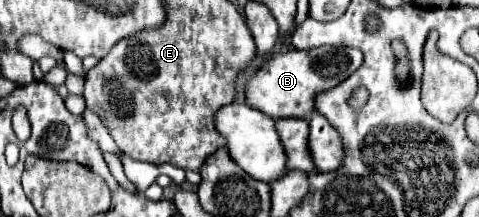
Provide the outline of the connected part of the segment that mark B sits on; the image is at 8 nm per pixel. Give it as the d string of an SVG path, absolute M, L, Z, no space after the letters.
M320 46L314 50L284 50L274 54L266 64L250 78L246 86L248 102L262 110L266 116L280 118L306 118L314 112L316 94L326 92L346 80L362 66L362 52L356 48L336 48L336 46Z

